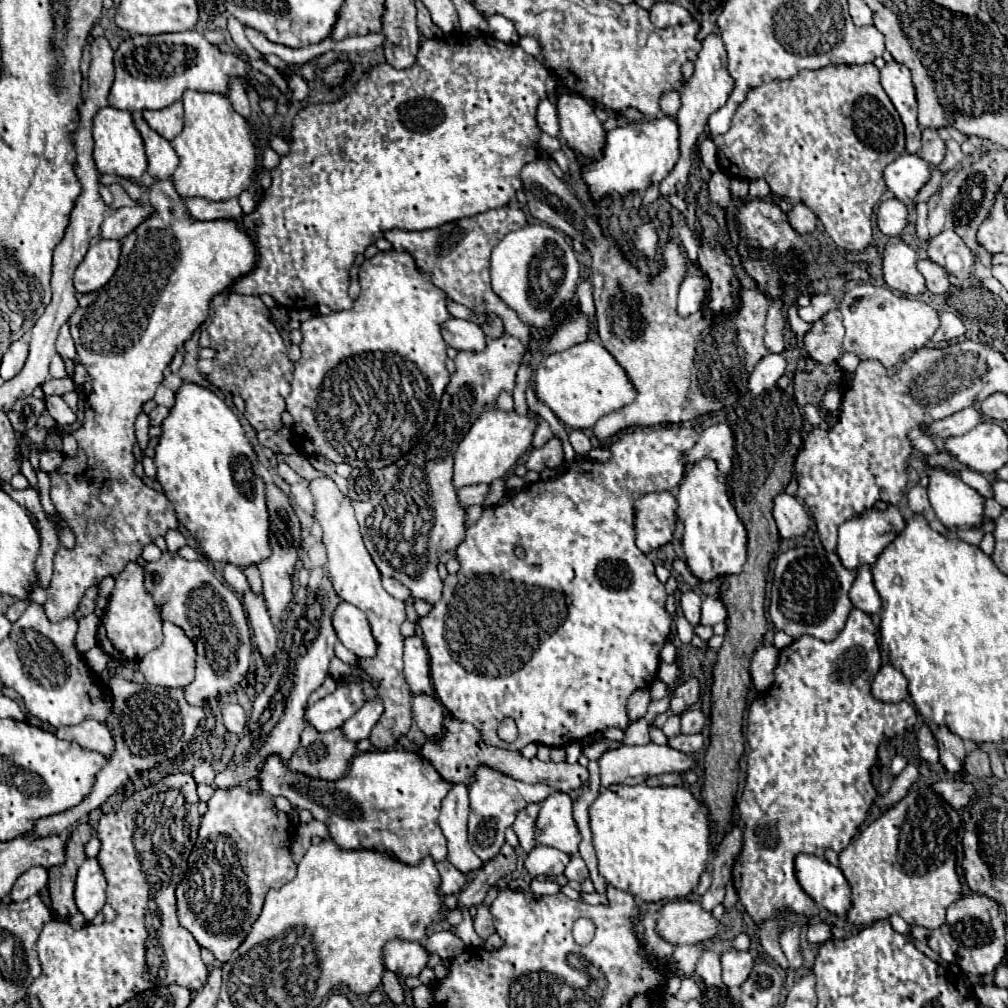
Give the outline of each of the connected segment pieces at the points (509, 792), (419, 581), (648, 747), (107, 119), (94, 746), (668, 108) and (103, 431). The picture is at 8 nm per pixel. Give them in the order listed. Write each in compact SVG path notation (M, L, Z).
M477 766L473 772L473 782L469 784L471 812L469 812L469 844L473 852L485 862L497 856L505 842L505 830L513 824L515 816L533 802L543 802L551 794L549 786L525 784L507 774L493 770L491 766Z
M509 334L489 340L485 352L459 352L455 358L457 370L443 394L435 428L425 438L423 454L409 452L409 456L387 466L383 470L385 484L375 500L369 504L353 502L365 546L377 570L383 577L394 577L407 586L415 601L435 604L441 598L443 582L437 574L437 552L455 550L465 538L467 512L459 504L451 480L455 450L477 420L481 408L495 404L499 392L513 390L515 372L527 352L531 350Z
M645 744L645 746L621 746L615 750L607 750L601 758L599 758L599 766L601 766L601 786L613 786L613 784L641 784L645 782L649 776L657 776L657 774L665 774L665 772L689 772L695 768L695 758L679 752L671 746L659 746L659 744Z
M105 106L93 118L93 158L99 172L117 174L121 178L141 178L147 170L147 156L143 148L143 138L133 122L131 112Z
M83 720L81 724L75 724L75 726L63 726L55 732L55 736L61 740L77 742L83 750L101 752L107 758L113 756L113 750L115 750L111 732L107 730L105 724L97 724L95 720Z
M671 90L667 94L663 94L661 98L661 112L667 116L675 116L681 108L681 96L677 90Z
M171 180L155 182L149 192L149 202L157 212L121 240L121 260L113 278L103 288L81 294L79 306L69 318L79 362L89 372L93 392L87 394L83 426L73 432L79 442L77 458L65 458L61 468L51 474L51 500L75 532L77 546L73 550L59 548L55 556L55 570L49 586L51 600L43 606L49 620L71 616L89 586L99 584L109 574L117 576L127 562L135 562L141 556L145 544L153 542L157 536L165 536L171 528L179 528L173 504L167 496L145 486L133 472L133 446L137 444L135 418L141 414L141 406L155 396L175 352L207 320L213 296L249 274L257 262L255 242L239 228L237 220L195 220L187 212L185 200L177 194Z

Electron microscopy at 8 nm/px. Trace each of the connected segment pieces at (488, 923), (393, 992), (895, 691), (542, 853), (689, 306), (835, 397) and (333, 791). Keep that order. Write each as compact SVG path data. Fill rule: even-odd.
M479 906L477 908L477 916L473 918L473 926L475 926L475 932L485 940L489 938L495 930L493 930L493 916L489 912L487 906Z
M387 970L387 972L383 974L383 988L385 988L385 994L389 996L389 1000L391 1000L393 1004L397 1004L397 1006L403 1004L403 988L401 988L395 972Z
M885 664L885 666L881 666L881 670L877 672L877 676L871 684L871 694L881 702L891 702L891 704L901 702L909 696L907 680L891 664Z
M539 844L537 848L533 848L533 852L529 852L525 860L525 868L529 870L531 876L559 876L563 874L569 860L571 860L569 854Z
M703 274L687 276L679 288L677 312L681 316L689 316L689 314L701 310L707 302L707 294L709 294L709 280Z
M829 390L827 394L825 394L825 398L823 398L823 404L825 404L825 408L831 412L831 414L839 414L839 398L841 398L841 394L839 392L835 392L835 390Z
M407 750L361 752L339 780L317 780L293 772L277 754L271 754L259 770L259 786L269 796L285 796L297 808L311 810L329 826L339 848L381 848L405 864L419 864L425 856L439 862L447 856L447 840L437 818L449 782L419 754Z

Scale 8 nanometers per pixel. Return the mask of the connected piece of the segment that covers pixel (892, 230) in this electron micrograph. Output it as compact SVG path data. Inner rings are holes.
M887 196L877 210L877 226L887 236L901 236L909 224L909 208L895 196Z

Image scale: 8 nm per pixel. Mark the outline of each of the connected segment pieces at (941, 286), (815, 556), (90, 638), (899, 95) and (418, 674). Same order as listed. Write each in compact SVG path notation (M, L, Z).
M919 260L917 262L917 270L923 274L925 286L927 286L929 292L933 292L933 294L947 292L949 280L947 280L947 272L941 266L937 266L931 260Z
M801 546L783 552L777 558L769 604L769 614L775 628L789 634L791 638L809 634L817 640L831 642L843 630L845 620L853 608L849 600L849 588L855 582L855 576L857 570L845 568L835 552L815 546Z
M89 614L89 616L83 616L78 621L77 631L77 650L79 652L87 652L93 646L97 645L97 628L100 622L100 618L95 614Z
M889 62L881 70L881 84L895 104L907 138L907 152L919 152L921 148L921 126L917 124L917 98L915 86L911 82L911 72L899 62Z
M419 636L405 640L405 680L409 684L411 696L433 694L433 684L429 676L429 652Z

